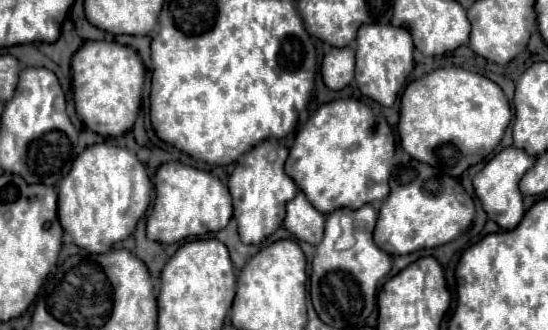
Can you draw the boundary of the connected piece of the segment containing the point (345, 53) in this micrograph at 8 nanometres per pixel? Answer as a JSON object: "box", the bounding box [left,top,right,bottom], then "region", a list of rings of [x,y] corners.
{"box":[320,47,354,91],"region":[[[334,47],[330,53],[324,55],[320,71],[326,87],[334,91],[344,89],[354,79],[354,49]]]}

